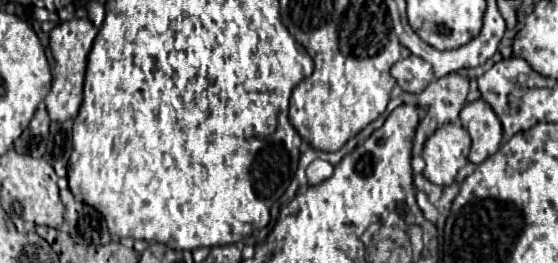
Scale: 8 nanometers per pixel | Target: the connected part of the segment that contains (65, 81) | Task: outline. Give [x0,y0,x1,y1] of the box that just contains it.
[45,19,97,123]

